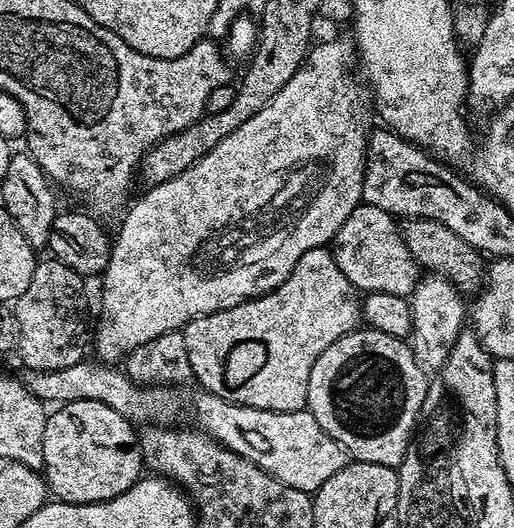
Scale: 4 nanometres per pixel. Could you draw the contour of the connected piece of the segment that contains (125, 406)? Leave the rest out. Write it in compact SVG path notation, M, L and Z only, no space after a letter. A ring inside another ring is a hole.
M85 359L74 367L62 371L29 372L26 377L28 390L39 401L45 403L63 403L66 401L101 401L106 407L114 407L118 415L128 418L133 423L155 423L168 425L180 411L180 397L177 390L162 385L143 386L132 380L123 368L102 367L96 359ZM104 368L104 369L100 369Z

